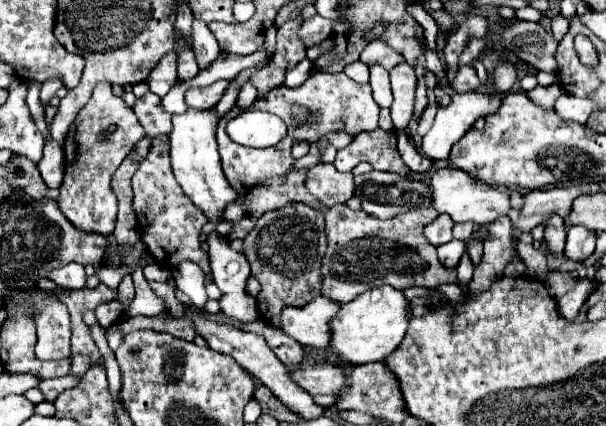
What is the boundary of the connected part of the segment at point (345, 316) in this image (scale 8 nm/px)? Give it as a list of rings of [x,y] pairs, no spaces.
[[[374,287],[358,299],[344,303],[334,319],[330,319],[330,353],[344,361],[346,365],[364,365],[372,361],[384,361],[404,339],[408,321],[406,321],[406,305],[402,291],[394,287]]]

